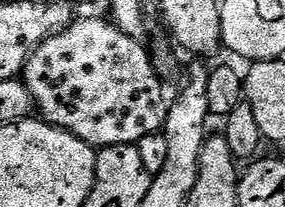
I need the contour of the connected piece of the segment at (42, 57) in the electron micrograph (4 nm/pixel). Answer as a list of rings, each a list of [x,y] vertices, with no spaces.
[[[77,17],[65,30],[47,38],[26,60],[22,81],[38,114],[40,110],[39,117],[51,126],[78,136],[93,148],[130,146],[140,142],[142,136],[163,131],[170,102],[164,99],[161,75],[150,57],[150,50],[148,54],[147,45],[135,42],[119,30],[115,22],[104,18]]]

